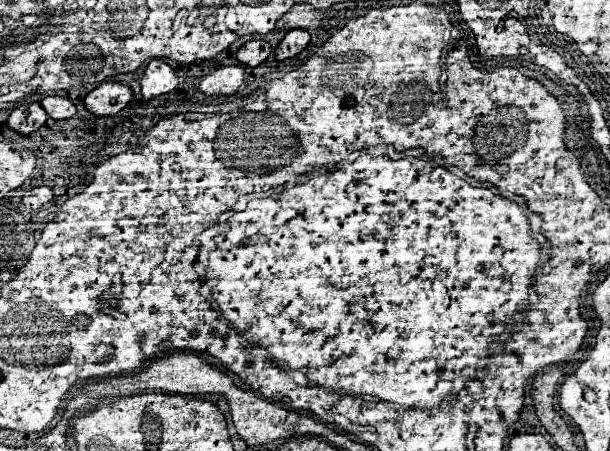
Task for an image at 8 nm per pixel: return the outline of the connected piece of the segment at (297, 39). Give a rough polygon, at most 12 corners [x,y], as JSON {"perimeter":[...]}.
{"perimeter":[[289,30],[275,48],[277,60],[297,56],[309,44],[307,30]]}

